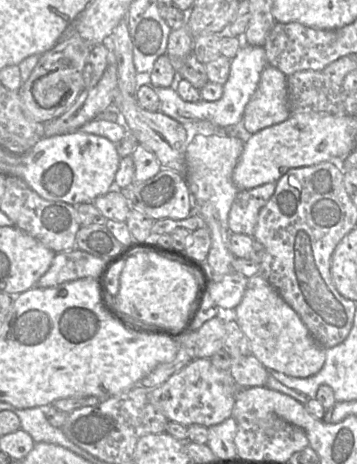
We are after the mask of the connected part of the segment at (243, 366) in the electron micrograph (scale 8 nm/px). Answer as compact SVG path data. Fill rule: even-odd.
M253 355L233 357L229 372L239 388L263 387L269 375L268 369Z

